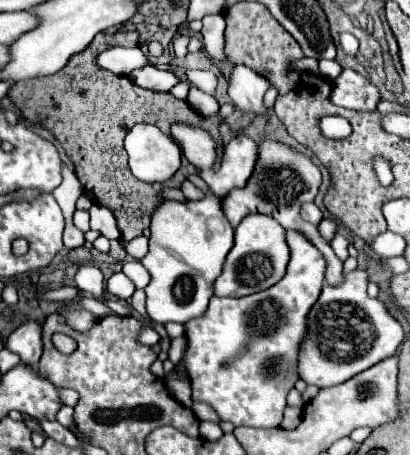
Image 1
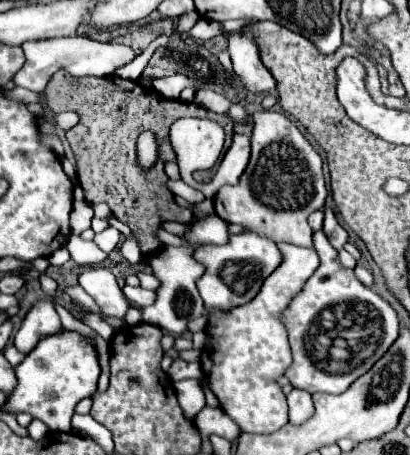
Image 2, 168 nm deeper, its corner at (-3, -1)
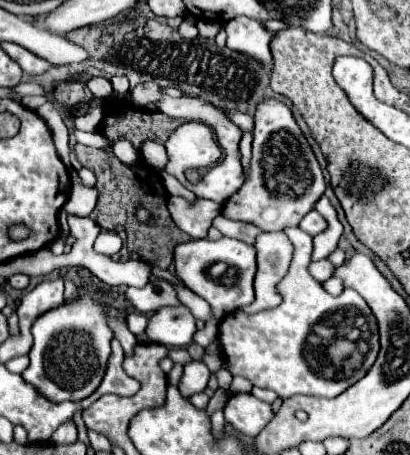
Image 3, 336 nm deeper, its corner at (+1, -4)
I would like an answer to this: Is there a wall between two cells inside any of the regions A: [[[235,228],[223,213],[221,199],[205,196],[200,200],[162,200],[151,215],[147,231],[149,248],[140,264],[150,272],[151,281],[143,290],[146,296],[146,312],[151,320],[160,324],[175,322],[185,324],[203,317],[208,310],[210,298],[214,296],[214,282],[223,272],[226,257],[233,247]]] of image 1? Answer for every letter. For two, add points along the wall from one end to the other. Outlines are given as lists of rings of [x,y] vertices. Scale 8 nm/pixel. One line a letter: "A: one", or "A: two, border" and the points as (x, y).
A: one

